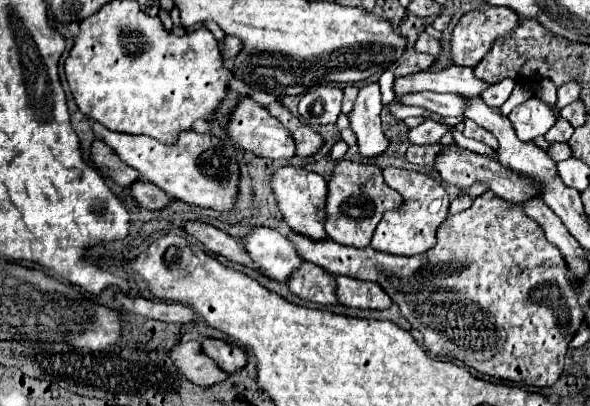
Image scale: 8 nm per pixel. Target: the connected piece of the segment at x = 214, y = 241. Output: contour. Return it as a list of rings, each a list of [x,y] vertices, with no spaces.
[[[190,220],[190,222],[186,222],[184,230],[186,230],[190,236],[194,236],[196,240],[200,240],[210,252],[222,254],[222,256],[226,256],[226,258],[232,260],[232,262],[240,262],[240,264],[244,264],[244,266],[250,266],[250,268],[260,270],[260,268],[250,260],[250,256],[246,254],[246,250],[240,248],[238,240],[234,240],[234,238],[228,236],[228,234],[224,234],[222,230],[210,226],[210,224],[204,224],[204,222],[200,222],[200,220]]]

